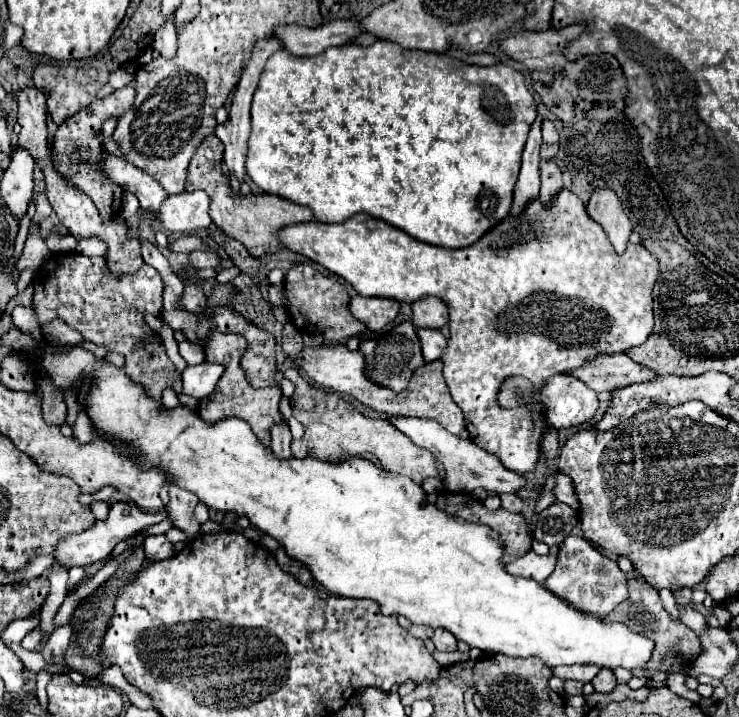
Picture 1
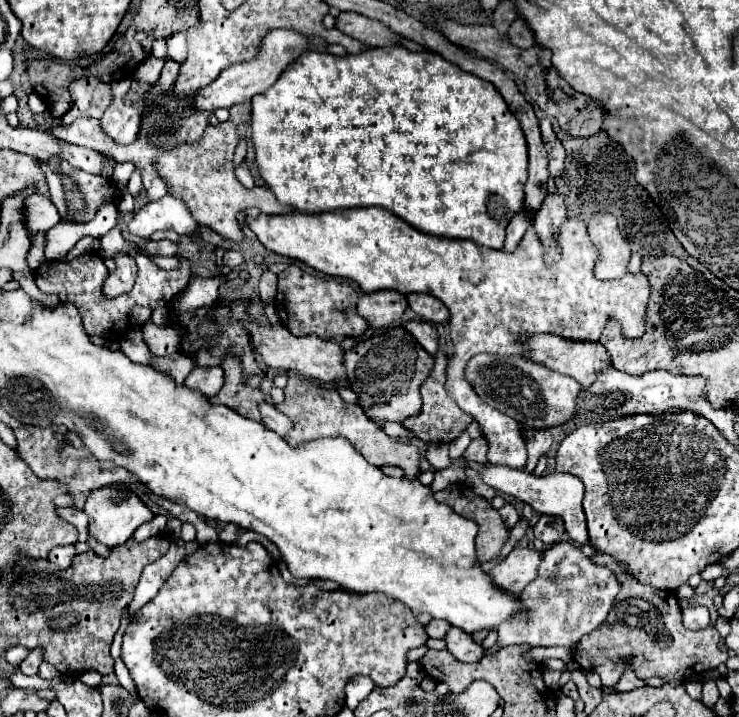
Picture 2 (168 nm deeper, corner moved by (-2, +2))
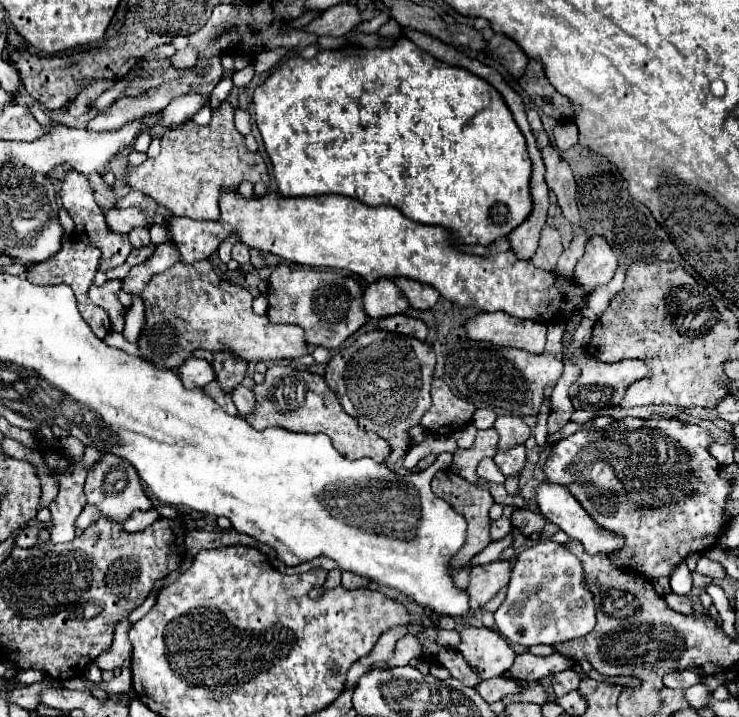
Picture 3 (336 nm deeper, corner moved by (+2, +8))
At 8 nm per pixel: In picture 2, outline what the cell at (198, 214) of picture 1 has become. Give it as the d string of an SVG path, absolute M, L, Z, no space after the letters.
M164 196L162 200L148 202L142 210L134 212L134 218L128 222L128 232L138 238L150 238L156 230L174 230L178 234L192 234L196 228L198 224L190 216L190 210L182 204L182 200L172 198L172 196Z

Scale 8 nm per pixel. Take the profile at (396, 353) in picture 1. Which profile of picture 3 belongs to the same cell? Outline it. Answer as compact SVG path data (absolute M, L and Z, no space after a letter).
M380 328L360 334L348 348L340 348L326 364L324 380L338 396L342 408L352 414L364 430L386 438L400 454L412 444L408 428L416 426L432 406L430 382L436 356L428 342L412 336L382 332Z

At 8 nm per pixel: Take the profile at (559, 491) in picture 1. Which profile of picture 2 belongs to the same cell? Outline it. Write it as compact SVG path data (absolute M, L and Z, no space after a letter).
M484 464L484 468L480 470L480 476L494 490L524 500L526 504L530 504L540 514L560 518L564 522L564 528L566 528L572 542L590 544L588 530L586 530L586 520L584 520L584 510L582 510L584 484L576 476L558 474L558 472L548 474L548 476L536 476L536 474L530 474L526 470L514 470L514 468L506 468L506 466L494 466L494 464Z

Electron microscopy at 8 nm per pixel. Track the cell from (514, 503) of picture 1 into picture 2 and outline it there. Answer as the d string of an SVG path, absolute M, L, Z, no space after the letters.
M506 504L504 508L500 508L500 514L502 514L502 520L506 522L506 528L514 528L520 522L520 516L512 504Z

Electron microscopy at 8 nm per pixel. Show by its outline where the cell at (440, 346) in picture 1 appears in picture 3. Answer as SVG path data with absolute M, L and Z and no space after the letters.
M398 314L398 316L388 316L382 318L378 322L380 330L388 330L388 332L398 332L398 334L406 334L406 336L414 336L418 340L426 340L428 336L428 328L422 320L406 316L406 314Z

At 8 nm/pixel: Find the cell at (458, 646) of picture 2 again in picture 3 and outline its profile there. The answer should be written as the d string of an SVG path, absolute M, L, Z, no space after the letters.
M468 626L460 630L460 638L458 652L480 672L484 680L502 676L502 672L506 672L516 658L510 644L494 630Z

